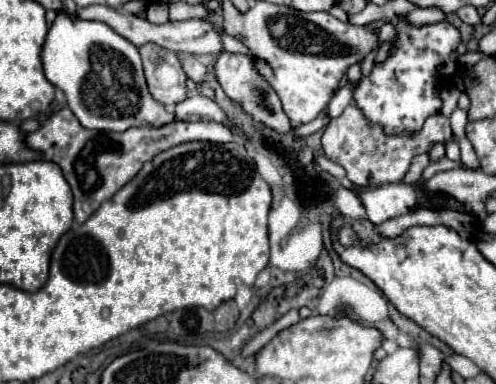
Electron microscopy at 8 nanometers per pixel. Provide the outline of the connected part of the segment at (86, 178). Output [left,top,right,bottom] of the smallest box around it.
[26,108,234,222]

